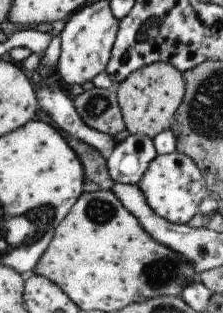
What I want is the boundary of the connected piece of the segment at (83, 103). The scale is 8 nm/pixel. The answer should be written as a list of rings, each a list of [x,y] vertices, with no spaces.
[[[100,88],[80,90],[72,103],[81,121],[96,131],[114,136],[125,129],[116,93],[112,90]]]

